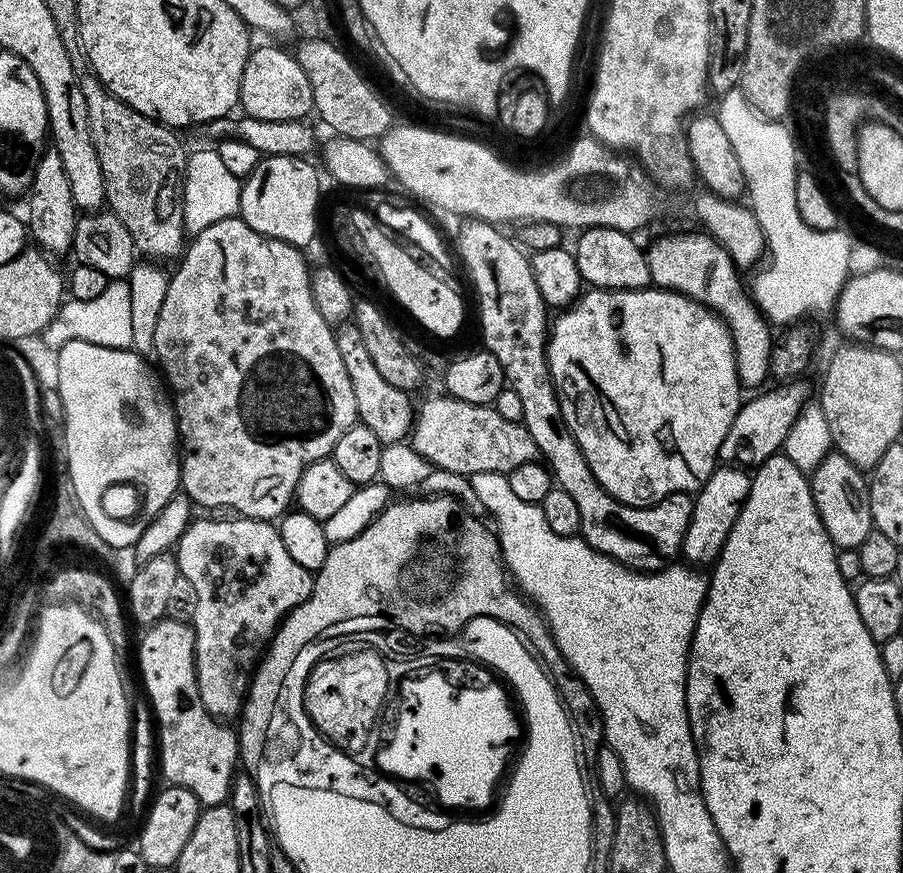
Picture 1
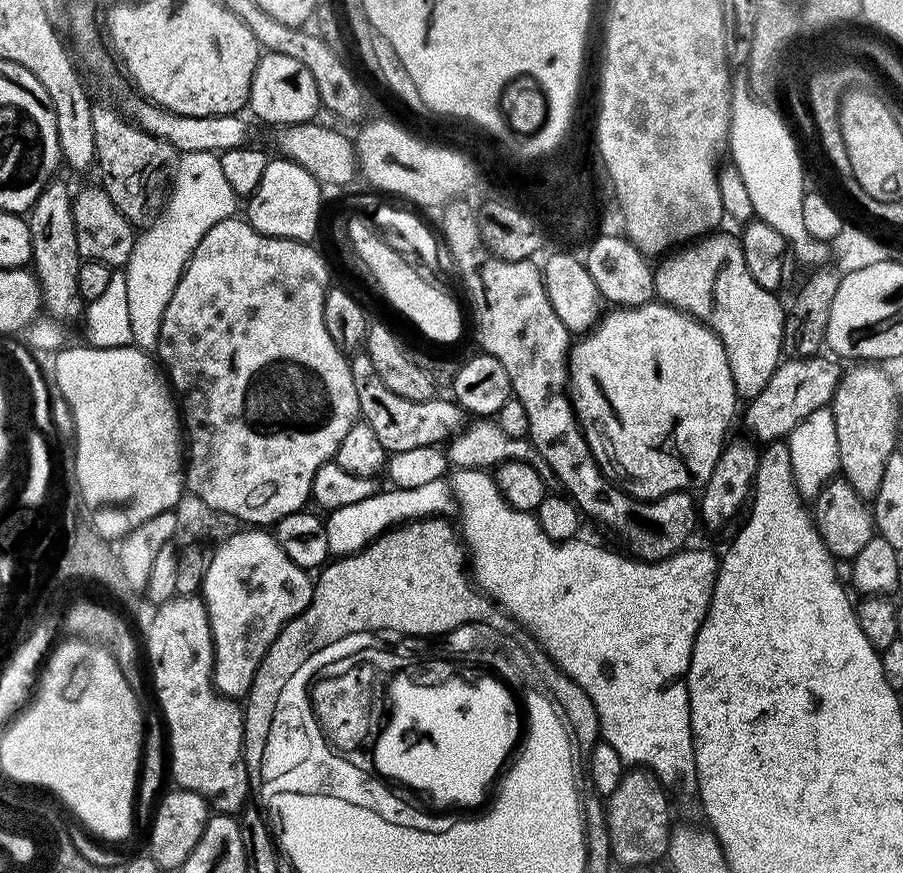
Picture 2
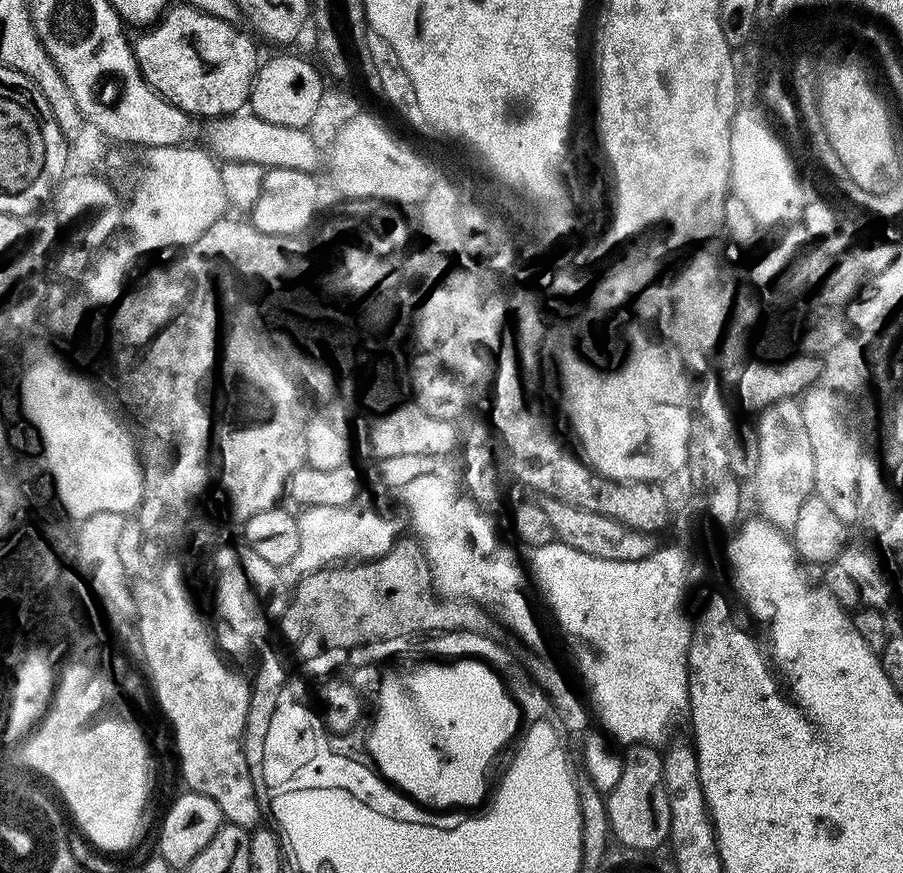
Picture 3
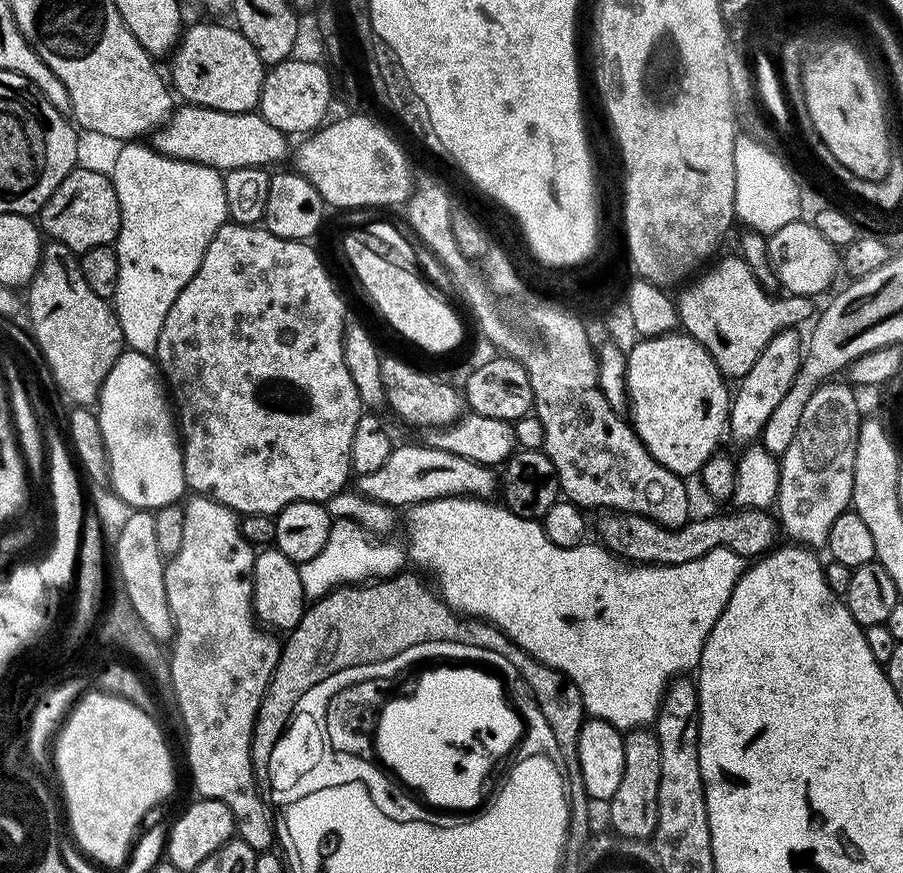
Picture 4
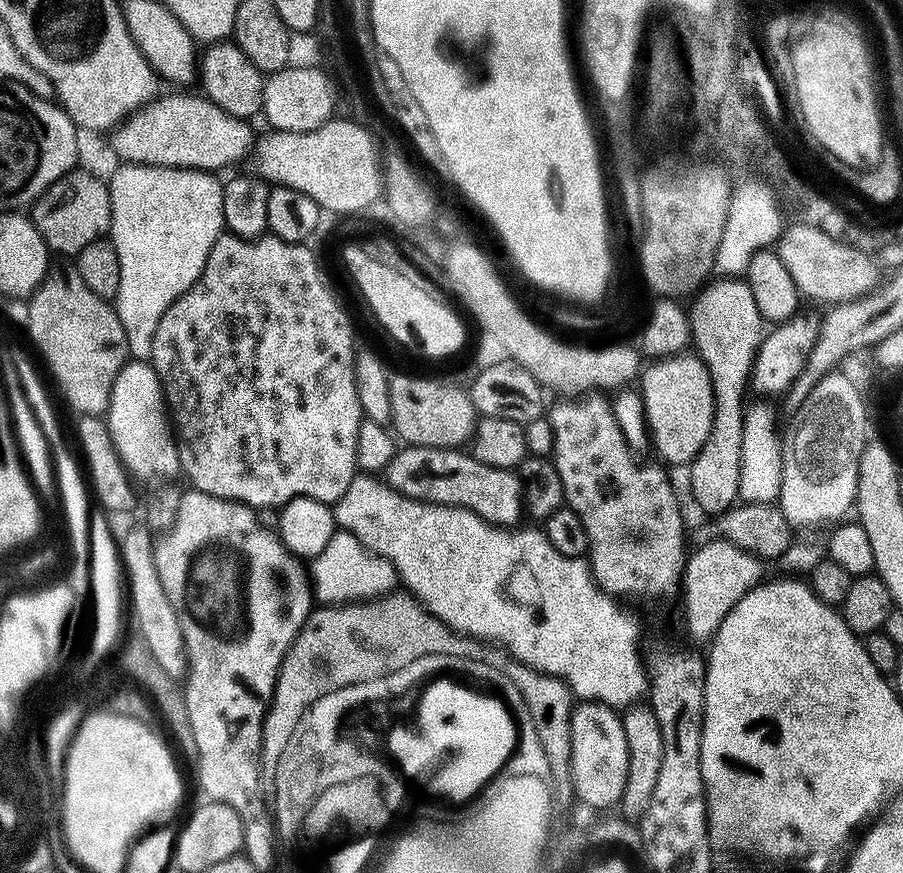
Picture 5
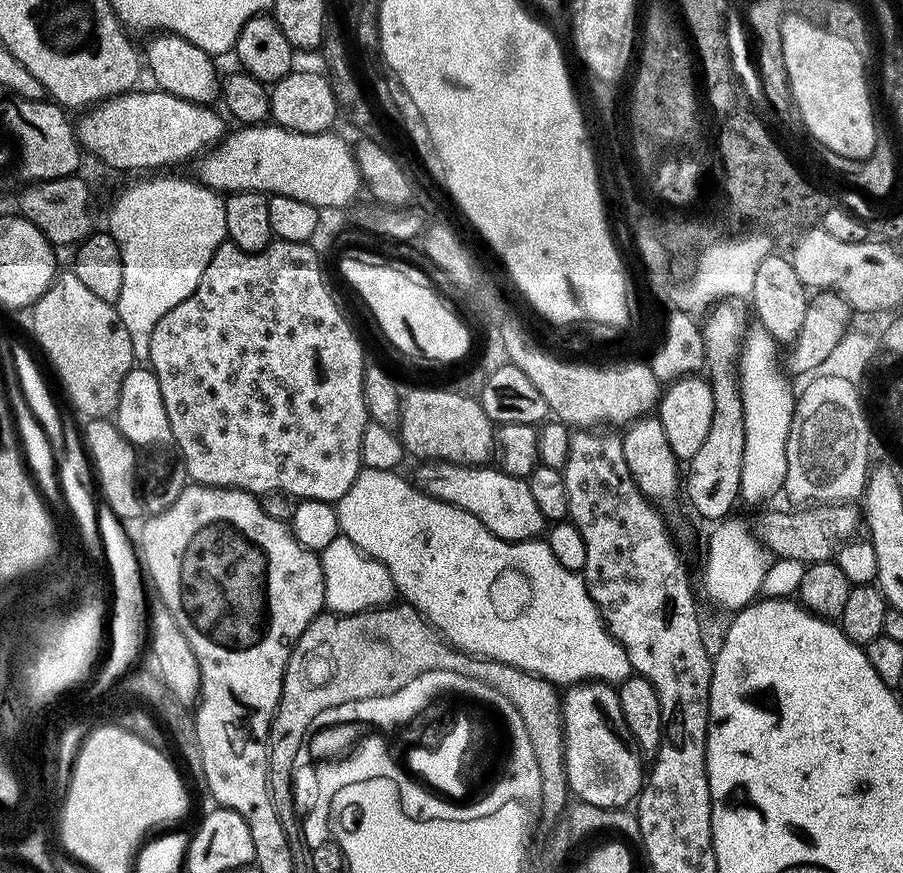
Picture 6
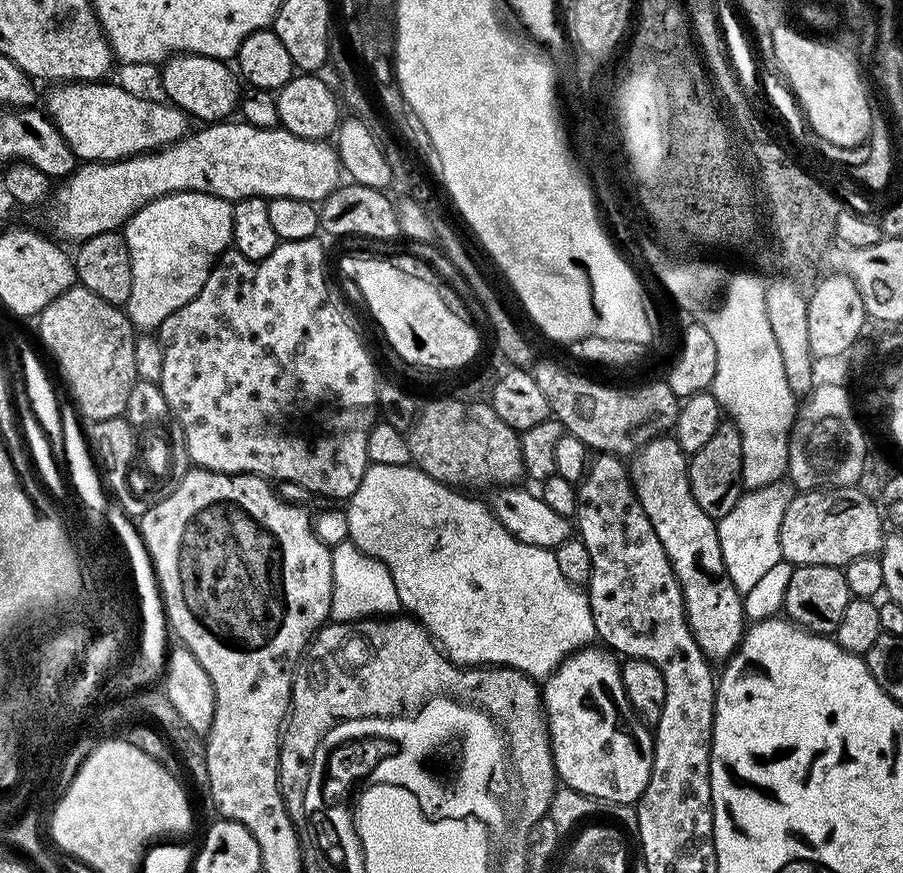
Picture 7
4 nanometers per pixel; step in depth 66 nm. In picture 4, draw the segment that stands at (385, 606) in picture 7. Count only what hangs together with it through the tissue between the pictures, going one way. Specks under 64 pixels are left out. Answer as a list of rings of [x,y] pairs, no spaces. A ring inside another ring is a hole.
[[[343,518],[333,519],[326,546],[322,546],[322,550],[318,550],[310,562],[299,565],[305,597],[315,602],[336,588],[399,576],[406,564],[405,553],[401,549],[399,552],[392,544],[375,544],[371,539],[375,540],[360,524]]]

